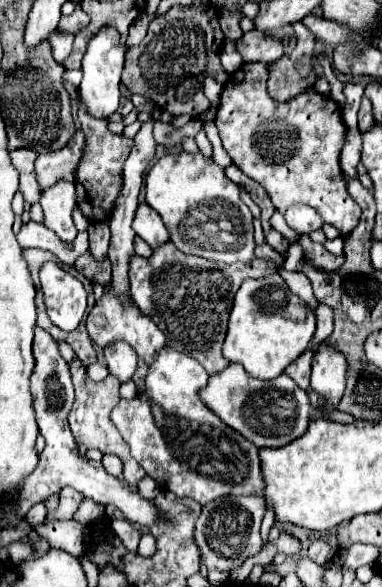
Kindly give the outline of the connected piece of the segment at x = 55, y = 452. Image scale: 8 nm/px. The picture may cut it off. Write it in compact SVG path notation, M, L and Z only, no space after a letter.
M36 326L32 349L33 355L35 355L35 371L31 375L31 393L33 393L33 405L35 405L39 433L45 437L47 445L45 445L43 453L39 455L37 469L33 471L33 475L29 475L29 479L25 479L25 495L21 495L21 515L27 515L27 511L31 509L33 503L45 501L49 495L53 495L69 485L69 487L77 489L79 493L83 493L85 497L91 497L91 499L105 503L105 505L107 503L115 505L129 521L149 527L159 517L155 505L141 499L137 495L137 491L131 491L117 477L105 473L101 463L99 463L99 471L97 471L93 467L93 463L89 463L89 459L85 455L81 455L77 449L77 443L75 443L75 439L69 431L69 425L67 425L67 415L69 415L73 399L75 399L73 383L71 383L69 367L63 361L63 357L59 355L57 341L45 329Z

